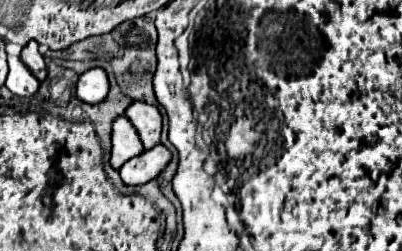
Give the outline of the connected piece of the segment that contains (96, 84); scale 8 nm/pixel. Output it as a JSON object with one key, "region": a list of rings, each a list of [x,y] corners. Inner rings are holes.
{"region":[[[92,68],[84,72],[76,84],[76,94],[86,104],[100,104],[102,100],[106,100],[108,90],[110,82],[102,68]]]}

